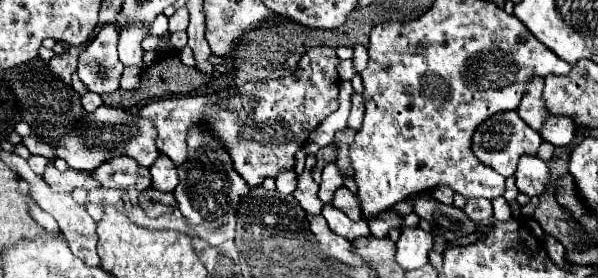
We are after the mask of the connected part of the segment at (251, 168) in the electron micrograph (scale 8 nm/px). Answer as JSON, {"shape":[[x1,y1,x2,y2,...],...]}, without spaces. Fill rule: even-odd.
{"shape":[[310,48,300,58,296,72,288,78,246,82,236,90,226,88,206,96,160,98,146,104,140,110,140,116,154,122,158,130,156,146,176,166,186,162,188,128,204,122,206,118,206,128,224,144,234,160,236,172,246,180,248,186,260,186,264,178,276,178,280,170,294,168,296,152,306,144,308,134,318,128,326,116,338,110,338,62,340,60,334,48]]}

